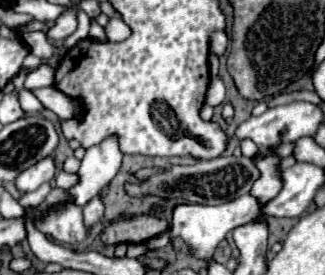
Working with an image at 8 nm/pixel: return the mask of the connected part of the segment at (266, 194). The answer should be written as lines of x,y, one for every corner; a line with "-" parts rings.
272,151
258,153
254,157
254,165
260,171
260,177
254,181
250,195
260,203
266,205
270,199
274,199
282,189
282,169
280,169
280,157

